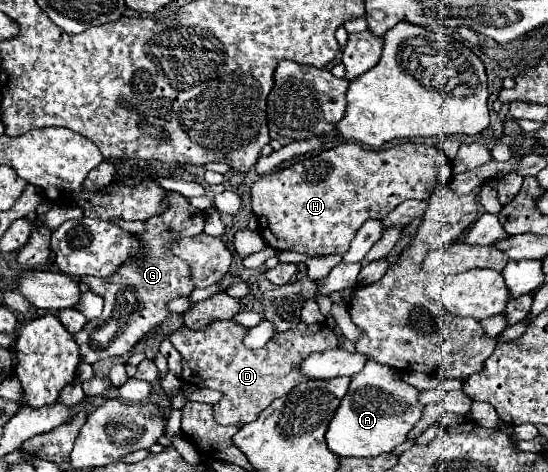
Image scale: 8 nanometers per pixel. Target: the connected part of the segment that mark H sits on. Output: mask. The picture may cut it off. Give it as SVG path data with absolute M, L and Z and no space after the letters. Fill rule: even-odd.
M341 143L337 147L331 147L327 151L319 151L299 163L293 163L291 167L273 171L269 175L263 175L259 181L253 183L253 211L257 211L257 219L259 219L259 233L263 235L265 243L271 245L277 251L295 251L295 253L303 253L307 257L321 257L321 255L329 255L329 253L339 253L343 255L349 247L349 241L355 237L357 229L371 217L375 219L383 219L387 213L391 213L399 203L407 201L407 199L429 199L433 195L433 191L439 185L439 171L443 175L443 171L447 169L447 157L443 155L443 151L439 147L429 147L429 145L421 145L421 143L403 143L403 145L395 145L389 149L369 149L369 147L361 147L357 143Z

